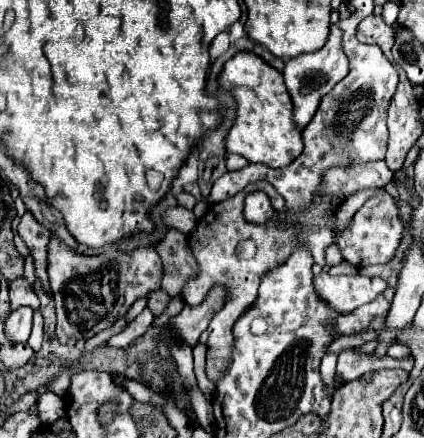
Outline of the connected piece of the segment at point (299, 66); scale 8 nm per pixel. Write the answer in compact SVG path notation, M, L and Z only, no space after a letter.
M331 25L331 35L329 35L329 41L323 49L315 51L315 53L303 53L303 55L297 55L293 59L289 59L285 63L285 69L283 69L283 77L285 77L285 85L291 93L291 99L293 99L293 119L295 123L305 129L305 125L311 121L311 117L315 115L321 99L341 81L345 79L345 75L349 73L349 61L347 61L347 55L343 53L343 47L341 47L341 29L337 25Z

